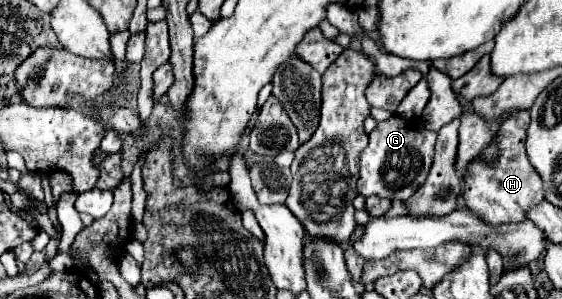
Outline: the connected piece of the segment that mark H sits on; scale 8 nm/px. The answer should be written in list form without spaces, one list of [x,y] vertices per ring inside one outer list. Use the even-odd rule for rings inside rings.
[[[518,112],[510,120],[500,126],[498,132],[498,150],[502,150],[502,158],[498,158],[498,166],[482,166],[482,162],[468,162],[464,174],[464,204],[480,216],[480,220],[498,228],[504,224],[516,224],[524,220],[524,212],[528,206],[534,206],[544,200],[542,178],[536,168],[530,164],[524,142],[526,130],[530,126],[530,114]]]

